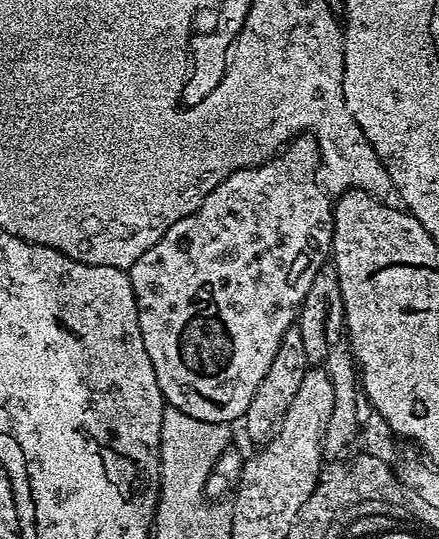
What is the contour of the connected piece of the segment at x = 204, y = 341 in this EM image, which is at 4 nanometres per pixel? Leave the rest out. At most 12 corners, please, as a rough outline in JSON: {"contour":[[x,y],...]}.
{"contour":[[318,141],[128,271],[166,406],[245,419],[334,245]]}

